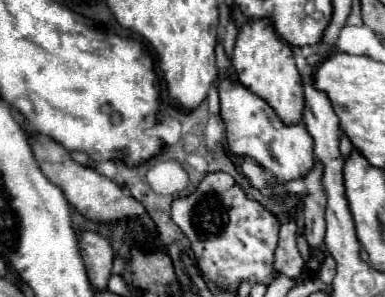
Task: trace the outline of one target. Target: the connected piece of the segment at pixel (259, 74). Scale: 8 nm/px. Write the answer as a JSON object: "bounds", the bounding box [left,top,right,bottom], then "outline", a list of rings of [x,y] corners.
{"bounds":[231,18,303,124],"outline":[[[249,18],[241,26],[231,62],[237,70],[239,82],[253,94],[261,96],[271,108],[275,108],[275,112],[285,124],[295,124],[301,120],[301,112],[303,112],[301,74],[293,62],[289,44],[281,40],[281,36],[273,30],[269,18]]]}

